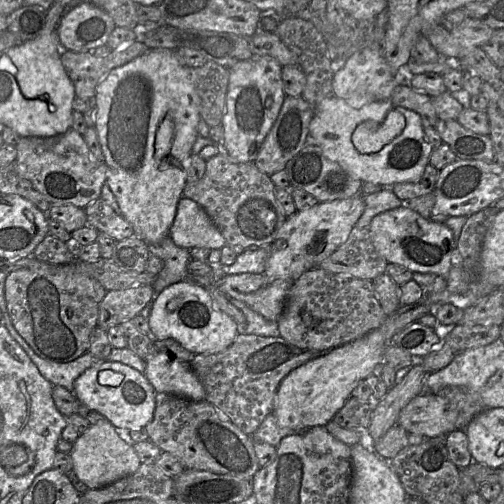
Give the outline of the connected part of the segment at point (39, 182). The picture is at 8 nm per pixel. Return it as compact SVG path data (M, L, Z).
M74 129L52 137L21 137L16 149L15 168L18 174L29 180L52 205L72 204L85 208L101 196L103 184L106 182L107 167L90 152L84 137Z

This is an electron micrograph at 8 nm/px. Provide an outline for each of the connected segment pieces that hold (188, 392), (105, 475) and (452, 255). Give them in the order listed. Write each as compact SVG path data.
M162 351L143 360L146 366L144 374L156 392L192 401L205 400L205 388L189 363Z
M108 419L90 424L85 432L79 434L73 442L70 456L73 462L72 470L89 489L101 488L127 477L135 473L140 466L140 460L133 446L119 437L116 428Z
M401 205L373 217L370 237L377 253L388 263L406 267L412 273L433 273L445 277L456 264L456 243L453 233L444 223L423 218L414 210Z

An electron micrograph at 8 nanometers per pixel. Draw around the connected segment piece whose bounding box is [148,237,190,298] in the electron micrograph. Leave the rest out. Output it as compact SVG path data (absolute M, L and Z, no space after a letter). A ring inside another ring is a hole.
M166 237L157 244L150 244L148 247L152 255L164 262L163 269L152 284L155 298L165 287L187 278L190 252L189 249L175 245L170 237Z

